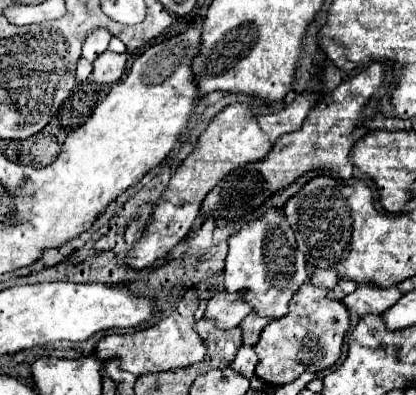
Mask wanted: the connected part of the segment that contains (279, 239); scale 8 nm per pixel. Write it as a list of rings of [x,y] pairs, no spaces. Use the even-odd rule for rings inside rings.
[[[271,207],[255,221],[247,221],[229,237],[229,253],[225,259],[225,289],[245,289],[245,301],[261,317],[277,319],[287,313],[287,305],[295,291],[307,281],[305,255],[297,249],[293,229],[285,219],[285,211]]]

